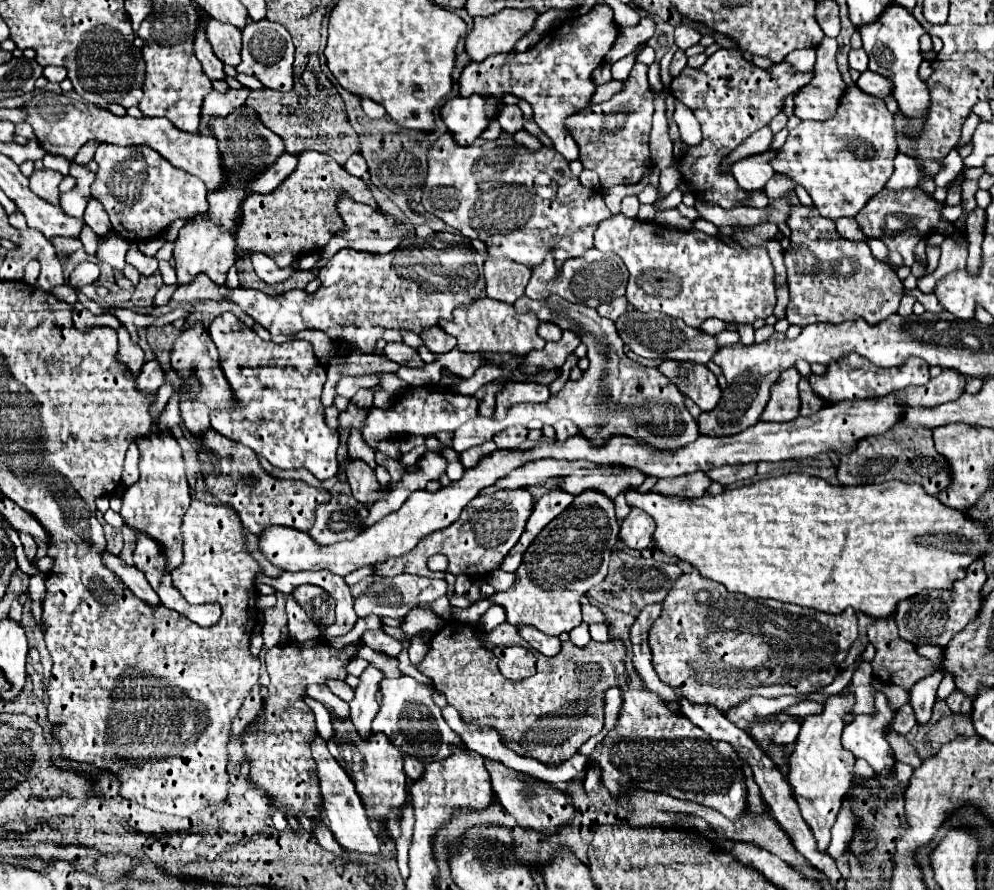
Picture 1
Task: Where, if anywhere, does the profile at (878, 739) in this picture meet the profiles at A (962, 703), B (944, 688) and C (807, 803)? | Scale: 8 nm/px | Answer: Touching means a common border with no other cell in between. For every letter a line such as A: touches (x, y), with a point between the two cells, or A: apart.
A: apart
B: apart
C: touches (844, 746)

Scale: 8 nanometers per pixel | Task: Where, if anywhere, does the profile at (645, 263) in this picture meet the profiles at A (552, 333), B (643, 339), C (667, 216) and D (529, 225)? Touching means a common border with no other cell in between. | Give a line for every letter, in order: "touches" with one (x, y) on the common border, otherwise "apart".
A: apart
B: touches (669, 315)
C: touches (671, 228)
D: touches (596, 227)

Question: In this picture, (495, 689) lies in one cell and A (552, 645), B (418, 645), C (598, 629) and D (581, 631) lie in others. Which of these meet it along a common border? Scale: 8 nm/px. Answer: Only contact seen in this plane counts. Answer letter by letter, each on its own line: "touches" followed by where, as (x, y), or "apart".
A: touches (545, 654)
B: touches (425, 653)
C: touches (599, 641)
D: touches (577, 645)

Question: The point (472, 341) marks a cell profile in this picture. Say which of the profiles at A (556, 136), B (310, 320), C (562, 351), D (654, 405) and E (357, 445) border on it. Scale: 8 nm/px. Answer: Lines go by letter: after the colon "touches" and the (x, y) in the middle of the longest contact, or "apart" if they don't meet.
A: apart
B: touches (459, 306)
C: touches (536, 349)
D: touches (526, 312)
E: apart

